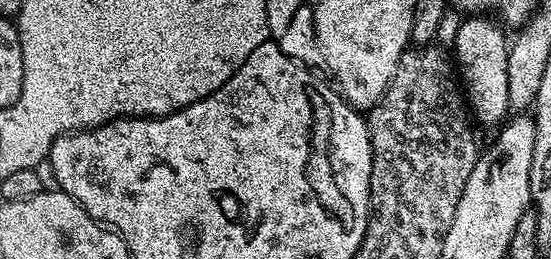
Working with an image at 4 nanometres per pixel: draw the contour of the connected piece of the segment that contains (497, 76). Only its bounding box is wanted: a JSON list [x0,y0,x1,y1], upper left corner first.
[451,16,511,127]

